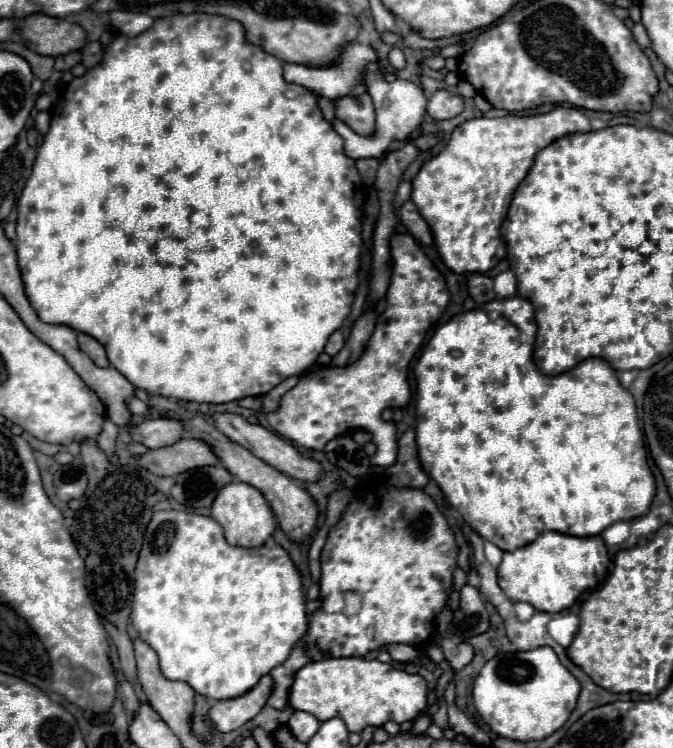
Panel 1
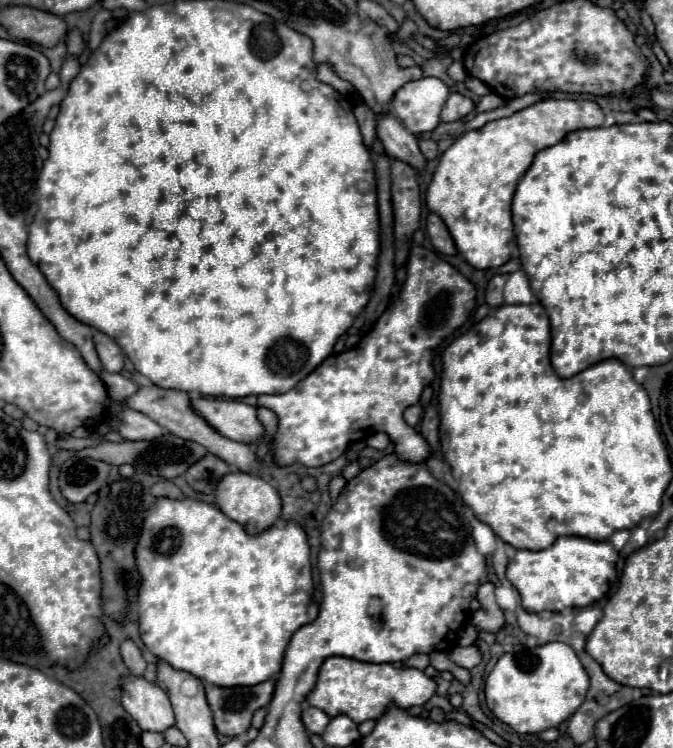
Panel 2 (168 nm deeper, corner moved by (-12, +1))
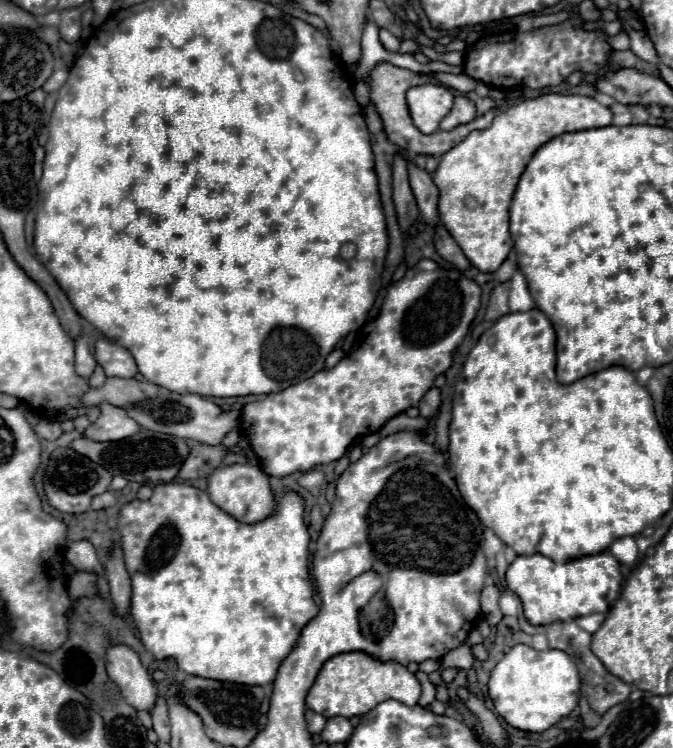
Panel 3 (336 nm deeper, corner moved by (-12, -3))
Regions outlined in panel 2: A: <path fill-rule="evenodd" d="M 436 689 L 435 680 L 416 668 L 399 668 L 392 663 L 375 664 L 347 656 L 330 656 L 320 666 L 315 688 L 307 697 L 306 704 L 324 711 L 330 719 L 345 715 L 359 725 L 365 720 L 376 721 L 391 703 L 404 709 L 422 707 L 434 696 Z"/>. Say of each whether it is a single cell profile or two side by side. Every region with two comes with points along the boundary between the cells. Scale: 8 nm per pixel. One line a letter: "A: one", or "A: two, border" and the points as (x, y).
A: one

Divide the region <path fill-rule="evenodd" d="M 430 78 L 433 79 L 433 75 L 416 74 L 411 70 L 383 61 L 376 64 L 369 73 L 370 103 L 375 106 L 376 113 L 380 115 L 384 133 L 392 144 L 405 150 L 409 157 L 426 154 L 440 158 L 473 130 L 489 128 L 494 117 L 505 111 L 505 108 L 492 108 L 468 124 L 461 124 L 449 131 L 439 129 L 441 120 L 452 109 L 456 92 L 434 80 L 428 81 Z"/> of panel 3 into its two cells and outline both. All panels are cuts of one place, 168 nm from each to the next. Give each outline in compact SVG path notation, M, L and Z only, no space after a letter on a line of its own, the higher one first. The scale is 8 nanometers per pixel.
M379 62L374 66L374 69L370 71L368 80L370 82L370 103L375 106L376 113L380 115L384 133L392 144L396 144L399 149L405 150L409 157L413 157L418 154L426 154L435 157L441 157L446 154L448 150L454 148L456 144L464 140L470 132L473 130L483 130L489 128L494 117L505 111L505 108L492 108L488 110L484 115L476 117L472 122L468 124L461 124L457 128L449 131L439 129L439 131L432 134L422 134L410 118L408 111L408 105L405 98L406 91L414 86L421 86L427 84L428 80L433 79L433 75L416 74L411 70L393 66L390 62Z
M434 80L406 91L405 98L410 118L422 134L439 131L441 120L452 109L456 92Z

